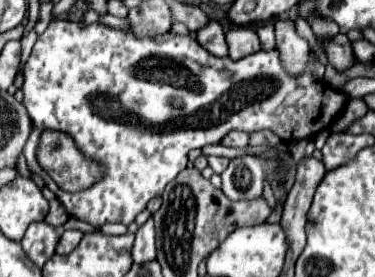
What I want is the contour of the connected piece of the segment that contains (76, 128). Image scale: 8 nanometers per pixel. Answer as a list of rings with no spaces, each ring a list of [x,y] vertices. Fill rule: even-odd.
[[[51,21],[43,35],[39,35],[27,65],[23,79],[25,107],[33,119],[37,131],[59,129],[75,137],[81,151],[89,157],[103,161],[107,165],[107,175],[101,183],[81,191],[67,193],[47,175],[47,171],[37,163],[35,155],[25,155],[27,165],[33,173],[43,177],[45,185],[57,195],[67,213],[75,219],[87,221],[95,227],[105,223],[133,223],[135,215],[145,209],[149,199],[159,197],[169,181],[173,181],[187,167],[187,153],[193,147],[203,147],[209,143],[221,143],[229,131],[263,131],[269,129],[281,137],[283,143],[301,141],[315,137],[319,131],[329,127],[347,107],[351,97],[329,85],[317,81],[315,63],[319,57],[311,51],[307,67],[295,77],[281,67],[279,51],[257,51],[245,59],[231,61],[229,57],[209,55],[191,35],[159,35],[137,39],[129,31],[111,29],[105,25],[81,25],[71,21]],[[171,99],[183,99],[185,109],[173,109]]]

